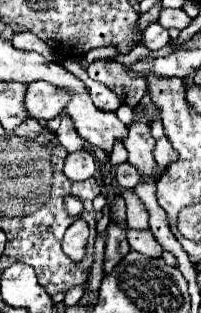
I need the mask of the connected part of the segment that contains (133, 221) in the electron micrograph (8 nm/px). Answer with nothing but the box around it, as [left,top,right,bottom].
[121,189,149,231]

